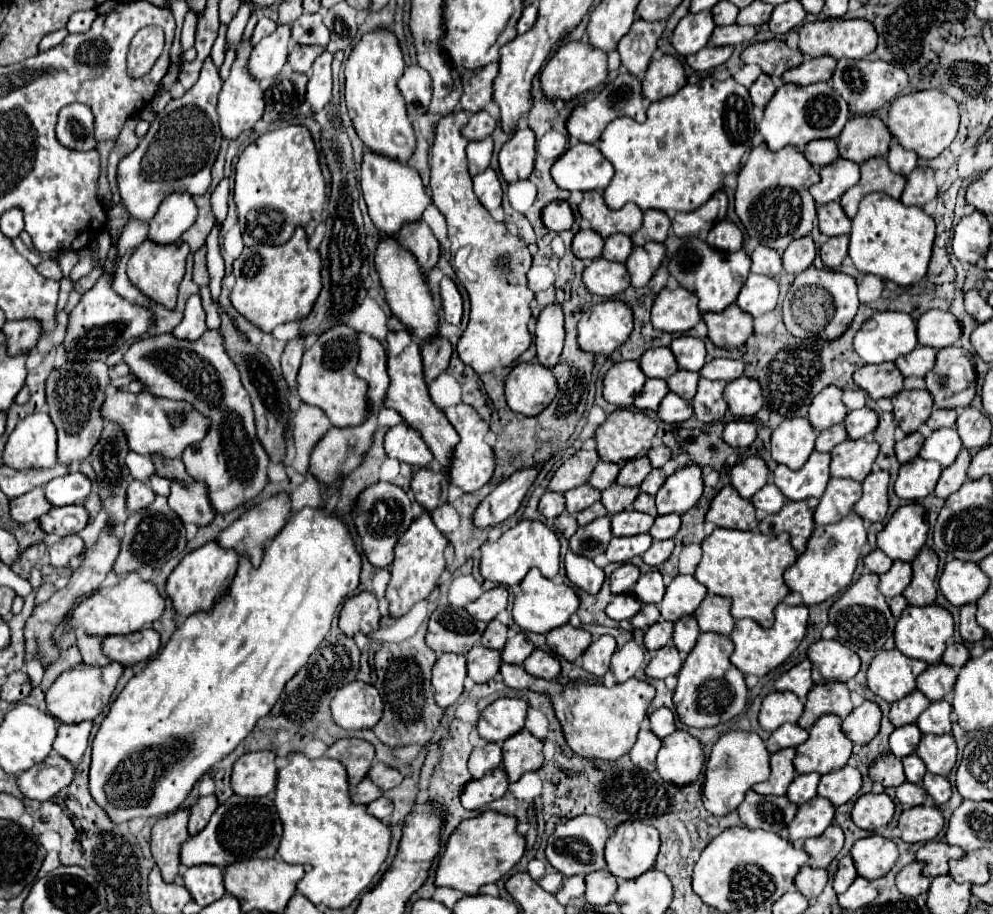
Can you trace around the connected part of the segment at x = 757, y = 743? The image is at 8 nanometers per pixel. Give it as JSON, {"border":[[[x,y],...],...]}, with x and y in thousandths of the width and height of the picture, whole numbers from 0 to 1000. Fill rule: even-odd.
{"border":[[[734,800],[724,806],[710,835],[708,881],[716,892],[732,892],[746,881],[750,868],[760,857],[766,857],[770,852],[774,852],[774,822],[770,819],[766,806],[752,800]]]}

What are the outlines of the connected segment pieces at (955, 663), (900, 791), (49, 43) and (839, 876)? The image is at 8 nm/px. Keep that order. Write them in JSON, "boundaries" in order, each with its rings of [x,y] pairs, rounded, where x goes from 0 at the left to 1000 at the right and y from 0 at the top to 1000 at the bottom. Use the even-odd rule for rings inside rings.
{"boundaries":[[[[960,704],[960,706],[956,706],[956,708],[952,710],[948,723],[950,723],[952,728],[958,728],[960,732],[968,732],[968,730],[974,725],[974,721],[976,721],[974,708],[972,708],[970,704]]],[[[909,857],[903,861],[903,874],[911,881],[911,883],[921,883],[921,881],[930,881],[934,872],[934,865],[927,859],[921,857]]],[[[61,32],[61,34],[55,34],[55,36],[49,36],[49,38],[45,38],[45,40],[41,43],[41,49],[39,49],[39,54],[41,54],[41,56],[47,56],[47,54],[51,54],[51,51],[59,49],[67,36],[69,36],[67,32]]],[[[849,938],[845,942],[845,951],[843,951],[841,962],[839,962],[839,973],[843,977],[849,977],[861,962],[863,962],[863,953],[861,953],[859,940],[857,938]]]]}

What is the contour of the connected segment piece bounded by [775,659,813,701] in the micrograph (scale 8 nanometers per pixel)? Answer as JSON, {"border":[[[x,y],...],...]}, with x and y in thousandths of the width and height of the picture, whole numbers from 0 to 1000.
{"border":[[[815,721],[807,723],[807,725],[801,728],[799,732],[795,732],[791,739],[787,739],[787,741],[780,745],[780,752],[782,752],[784,756],[797,756],[797,758],[801,758],[807,767],[811,767],[815,754],[819,752],[817,725],[815,725]]]}

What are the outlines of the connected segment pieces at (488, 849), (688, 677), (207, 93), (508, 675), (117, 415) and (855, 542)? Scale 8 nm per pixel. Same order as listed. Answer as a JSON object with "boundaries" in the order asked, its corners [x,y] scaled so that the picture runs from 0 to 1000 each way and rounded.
{"boundaries":[[[[486,887],[476,896],[468,896],[454,911],[448,933],[442,940],[438,968],[466,975],[468,979],[480,979],[484,968],[503,964],[529,933],[529,918],[519,909],[521,896],[503,892],[498,887]]],[[[706,693],[698,712],[688,723],[688,730],[684,734],[684,747],[678,758],[678,769],[680,769],[680,778],[684,782],[684,789],[690,791],[692,795],[720,795],[724,791],[736,789],[750,776],[752,749],[750,749],[748,736],[740,728],[736,728],[736,723],[734,723],[736,714],[738,714],[738,701],[734,697],[722,695],[722,693]]],[[[208,65],[200,89],[186,100],[184,106],[172,108],[168,117],[156,126],[138,163],[120,176],[118,202],[130,242],[152,242],[162,218],[174,209],[190,209],[192,213],[204,213],[208,209],[212,200],[212,183],[225,152],[219,128],[221,97],[221,78],[215,67]]],[[[509,725],[505,728],[505,739],[509,749],[515,754],[533,754],[551,760],[559,776],[559,784],[567,798],[567,806],[571,815],[575,817],[577,824],[589,830],[619,833],[625,826],[629,826],[639,815],[646,789],[650,787],[652,774],[660,763],[660,752],[644,743],[633,743],[617,752],[609,752],[605,747],[565,749],[561,745],[541,743],[529,736],[525,728],[509,728]]],[[[112,428],[106,437],[102,452],[106,458],[116,461],[118,465],[124,467],[132,493],[140,498],[164,496],[170,502],[180,502],[184,493],[190,487],[200,485],[206,478],[206,474],[210,474],[212,467],[212,461],[206,454],[202,454],[192,441],[170,439],[146,428],[140,432],[134,432],[130,428]]],[[[855,561],[845,572],[823,577],[819,588],[813,594],[813,603],[803,609],[803,614],[791,625],[791,638],[797,647],[809,651],[811,662],[829,660],[831,655],[851,647],[857,640],[859,625],[863,620],[863,612],[867,607],[869,596],[873,594],[871,572],[863,561]]]]}

